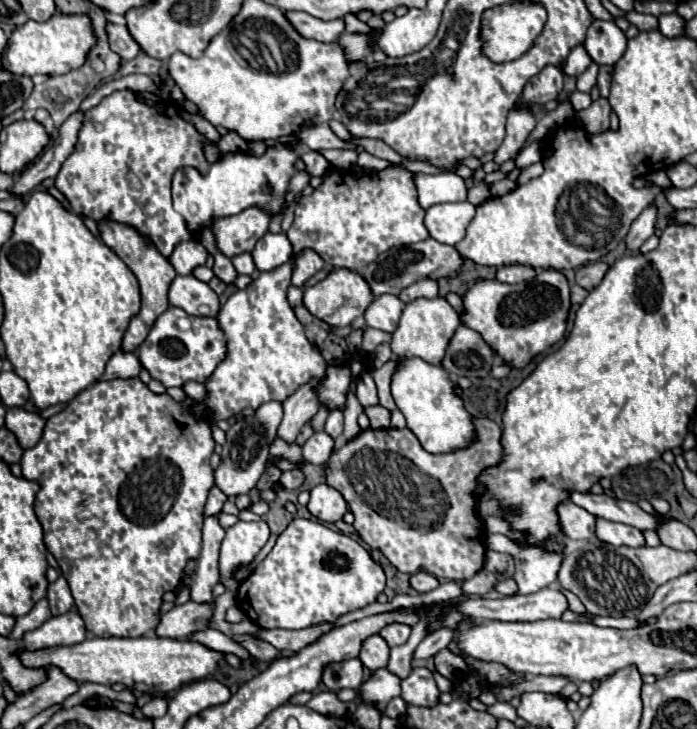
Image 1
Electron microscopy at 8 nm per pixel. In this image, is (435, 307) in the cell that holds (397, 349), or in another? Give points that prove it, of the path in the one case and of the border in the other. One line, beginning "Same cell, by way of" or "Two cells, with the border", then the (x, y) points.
Same cell, by way of (403, 345), (409, 314)

